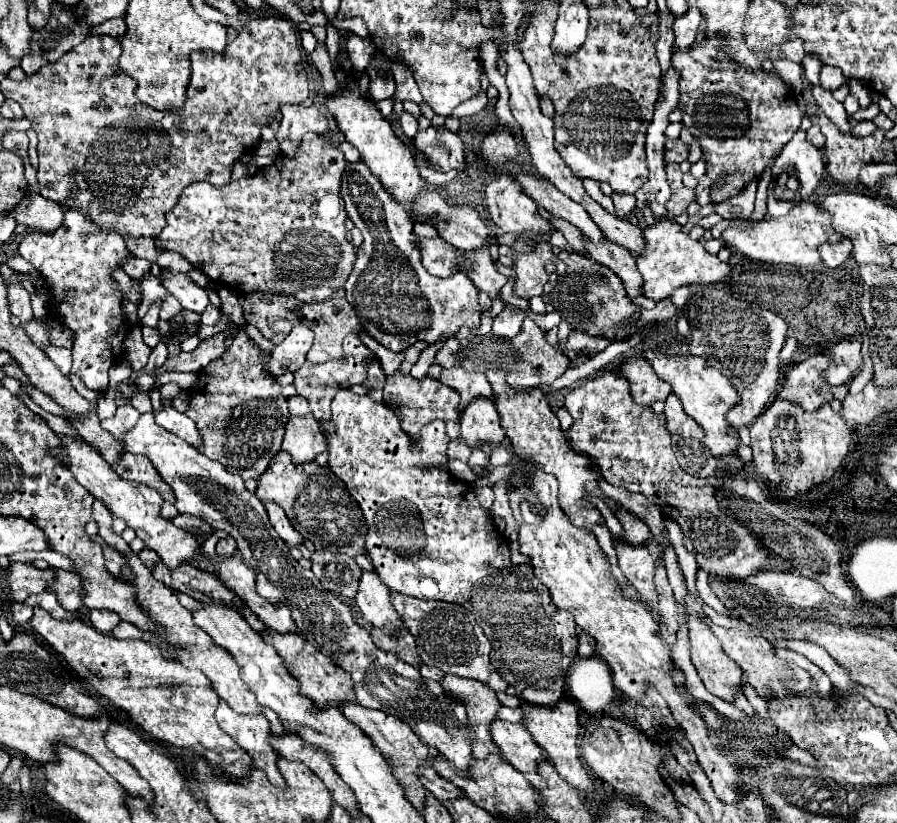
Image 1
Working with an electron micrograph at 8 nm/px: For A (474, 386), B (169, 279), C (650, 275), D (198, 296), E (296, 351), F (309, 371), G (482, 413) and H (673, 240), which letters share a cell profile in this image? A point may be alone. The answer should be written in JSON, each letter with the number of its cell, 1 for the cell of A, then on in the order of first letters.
{"A":1,"B":2,"C":3,"D":2,"E":4,"F":5,"G":6,"H":3}

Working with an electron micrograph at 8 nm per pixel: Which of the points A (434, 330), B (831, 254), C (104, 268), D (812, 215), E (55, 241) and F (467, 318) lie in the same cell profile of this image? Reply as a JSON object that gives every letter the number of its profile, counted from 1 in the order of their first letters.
{"A":1,"B":2,"C":3,"D":4,"E":3,"F":1}

